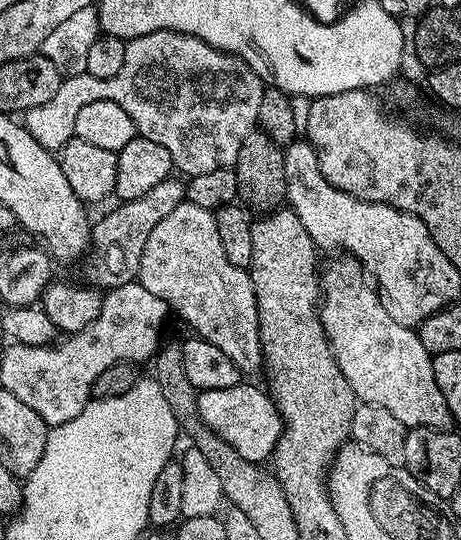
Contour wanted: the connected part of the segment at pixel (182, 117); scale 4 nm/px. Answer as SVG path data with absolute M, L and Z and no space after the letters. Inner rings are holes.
M162 29L127 41L125 64L117 75L113 75L113 79L93 79L93 75L87 72L76 77L64 77L61 87L57 87L57 95L53 95L49 103L41 103L41 107L28 109L22 114L21 121L27 126L29 135L41 143L41 147L58 151L75 136L75 124L81 107L98 101L117 103L117 107L122 107L129 114L129 119L133 119L138 136L161 143L161 147L169 151L172 166L178 172L180 169L187 173L188 178L193 178L205 175L205 171L234 166L241 143L256 128L264 88L263 78L258 77L240 57L222 53L193 35Z

